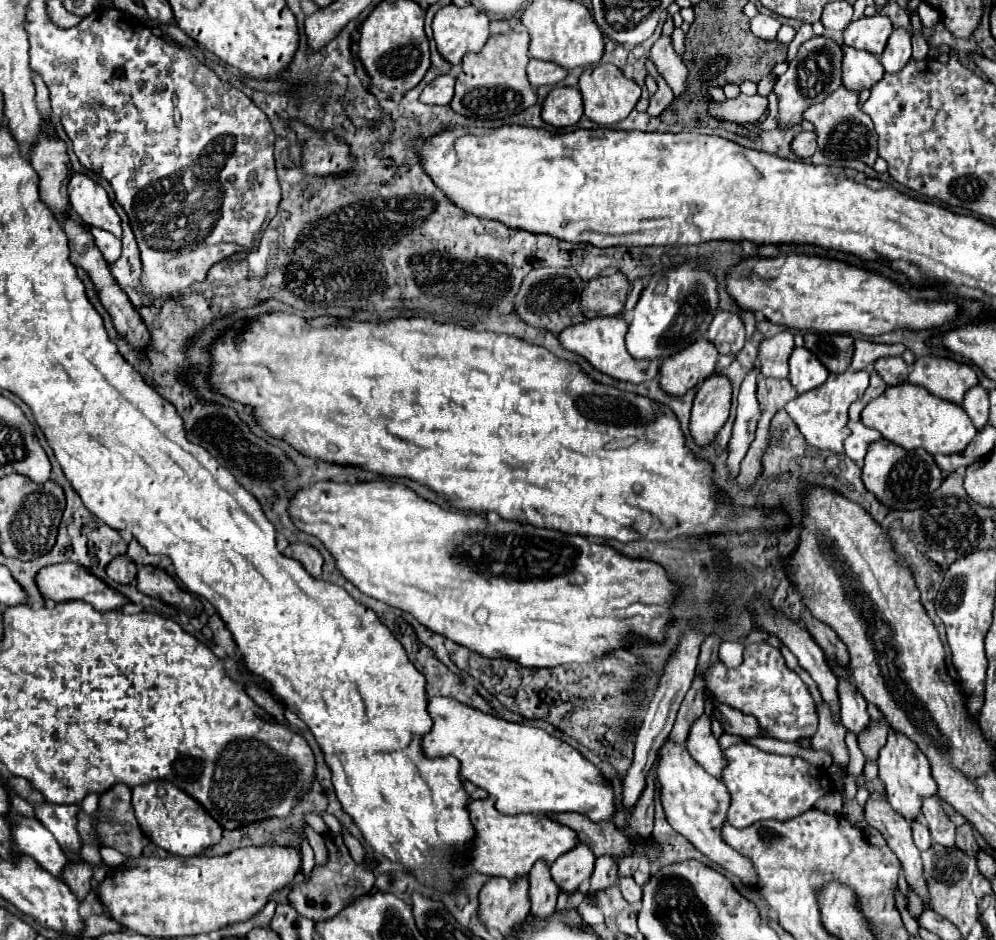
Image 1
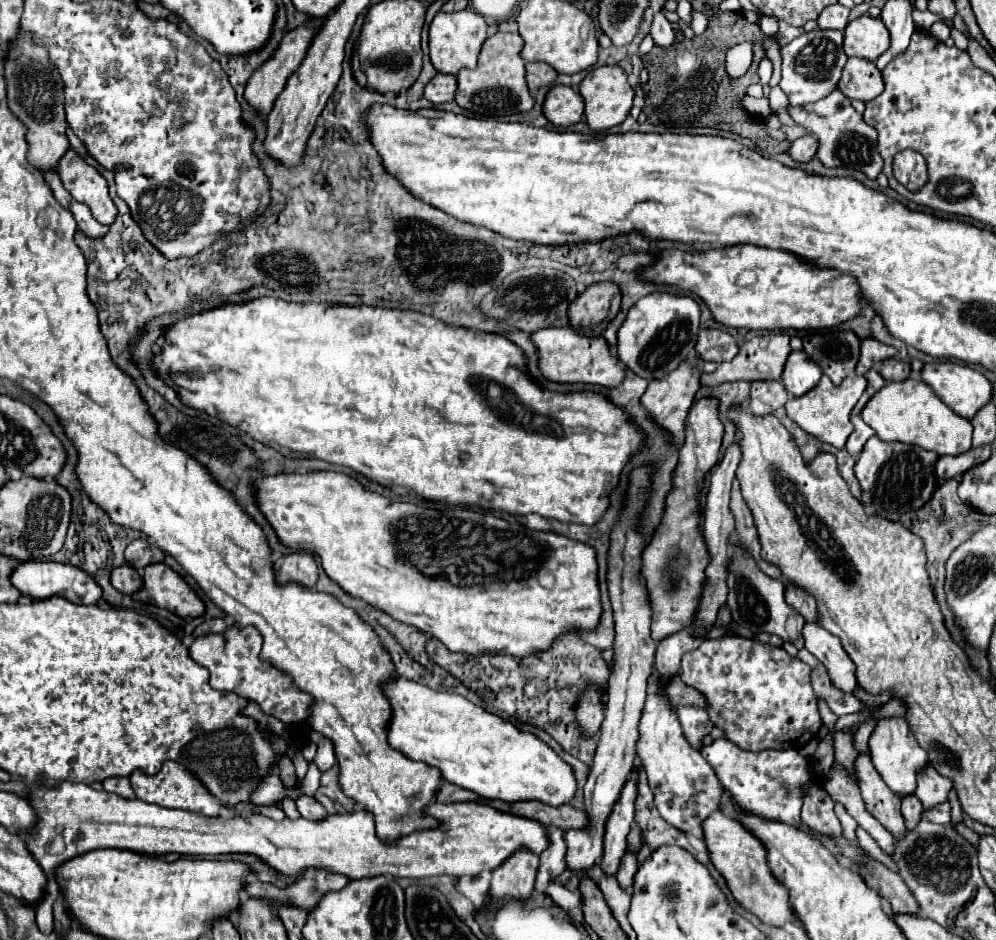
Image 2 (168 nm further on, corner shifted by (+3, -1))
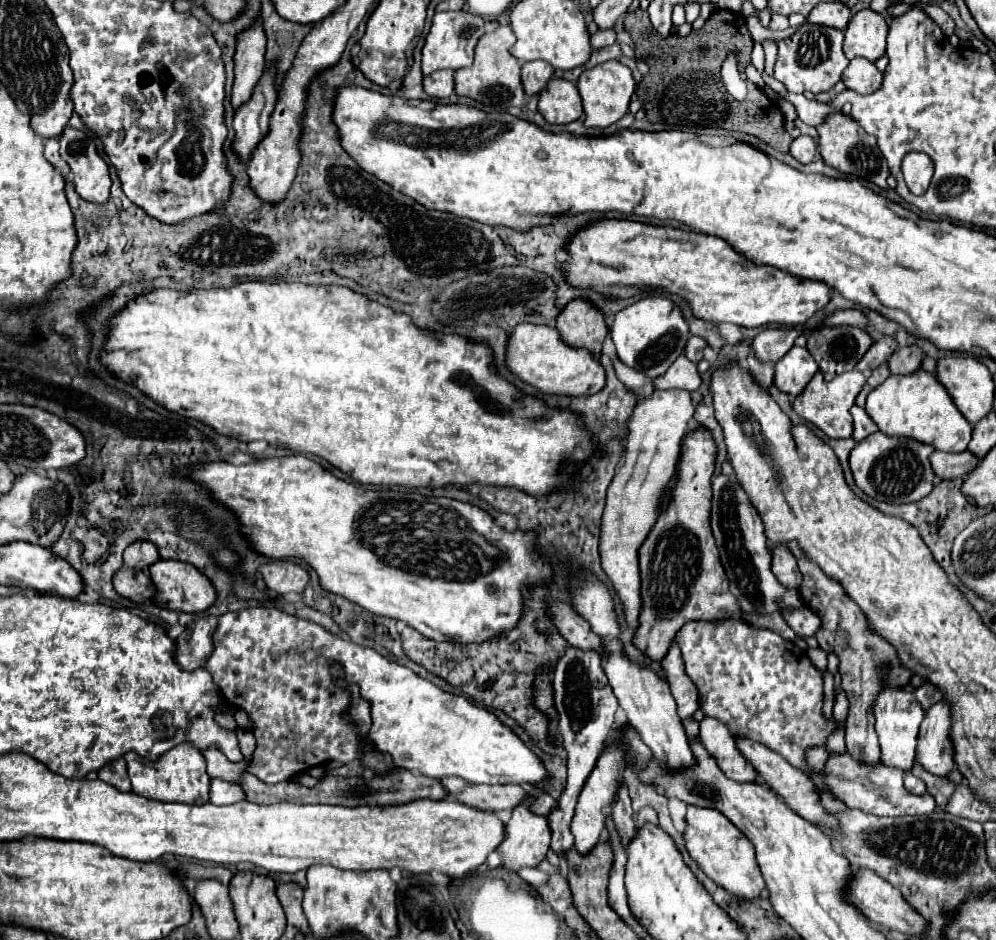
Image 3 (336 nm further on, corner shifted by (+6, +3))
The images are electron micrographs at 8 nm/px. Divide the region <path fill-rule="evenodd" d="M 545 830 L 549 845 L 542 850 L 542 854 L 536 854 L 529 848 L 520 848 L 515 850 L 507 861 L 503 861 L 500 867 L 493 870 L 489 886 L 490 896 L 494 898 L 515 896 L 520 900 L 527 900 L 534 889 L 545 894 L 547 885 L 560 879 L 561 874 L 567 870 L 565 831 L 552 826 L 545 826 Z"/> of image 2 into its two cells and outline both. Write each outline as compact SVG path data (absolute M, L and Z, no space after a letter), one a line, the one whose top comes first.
M545 826L549 845L539 854L540 865L535 880L535 891L546 893L549 883L560 879L567 870L567 844L564 840L565 831L552 826Z
M529 848L515 850L492 872L489 895L494 898L515 896L527 900L535 889L536 874L540 865L539 854Z

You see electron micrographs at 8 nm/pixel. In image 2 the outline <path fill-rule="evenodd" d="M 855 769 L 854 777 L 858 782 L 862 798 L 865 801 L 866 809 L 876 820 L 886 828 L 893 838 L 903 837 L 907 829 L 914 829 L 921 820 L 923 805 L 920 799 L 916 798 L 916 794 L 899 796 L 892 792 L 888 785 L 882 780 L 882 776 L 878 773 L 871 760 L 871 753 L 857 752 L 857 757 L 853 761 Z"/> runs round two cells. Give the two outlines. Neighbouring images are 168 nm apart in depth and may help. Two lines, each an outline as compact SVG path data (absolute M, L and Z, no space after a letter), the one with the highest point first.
M857 752L853 768L866 809L893 838L903 837L907 828L901 812L901 796L892 792L884 783L872 763L871 753Z
M909 793L901 796L901 812L905 820L907 829L914 829L921 820L923 805L920 799L916 798L916 794Z

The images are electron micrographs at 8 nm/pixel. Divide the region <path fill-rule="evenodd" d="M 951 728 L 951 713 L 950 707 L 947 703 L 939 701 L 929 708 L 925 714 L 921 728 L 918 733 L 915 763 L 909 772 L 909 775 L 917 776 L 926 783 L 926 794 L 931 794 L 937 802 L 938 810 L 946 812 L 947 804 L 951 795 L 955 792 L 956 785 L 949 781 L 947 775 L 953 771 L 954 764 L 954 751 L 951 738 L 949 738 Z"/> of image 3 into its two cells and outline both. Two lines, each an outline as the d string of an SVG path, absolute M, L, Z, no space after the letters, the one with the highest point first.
M942 700L928 709L918 733L915 762L937 777L947 777L955 767L950 728L950 707Z
M916 762L913 764L909 775L922 779L926 783L926 794L931 794L934 797L938 810L946 812L947 804L949 804L949 799L951 799L951 795L955 792L956 785L949 781L948 777L932 775Z

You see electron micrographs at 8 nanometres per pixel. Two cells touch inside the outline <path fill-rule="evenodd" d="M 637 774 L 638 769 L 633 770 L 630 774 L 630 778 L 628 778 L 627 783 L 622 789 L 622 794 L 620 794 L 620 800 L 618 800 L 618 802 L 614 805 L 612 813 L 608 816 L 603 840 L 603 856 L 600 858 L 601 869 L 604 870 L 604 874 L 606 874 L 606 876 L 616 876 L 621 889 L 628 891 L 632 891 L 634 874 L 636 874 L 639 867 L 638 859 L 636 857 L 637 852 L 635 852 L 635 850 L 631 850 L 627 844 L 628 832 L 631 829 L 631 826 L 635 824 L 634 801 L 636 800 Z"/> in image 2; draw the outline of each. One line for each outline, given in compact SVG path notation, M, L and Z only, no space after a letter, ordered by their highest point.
M638 769L633 770L622 789L620 800L614 805L605 825L604 850L600 858L601 869L606 876L615 876L620 858L624 855L628 832L635 824L635 805Z
M627 847L624 855L620 858L620 864L617 866L615 876L621 889L632 891L634 874L636 874L639 867L636 855L637 852L635 852L635 850Z

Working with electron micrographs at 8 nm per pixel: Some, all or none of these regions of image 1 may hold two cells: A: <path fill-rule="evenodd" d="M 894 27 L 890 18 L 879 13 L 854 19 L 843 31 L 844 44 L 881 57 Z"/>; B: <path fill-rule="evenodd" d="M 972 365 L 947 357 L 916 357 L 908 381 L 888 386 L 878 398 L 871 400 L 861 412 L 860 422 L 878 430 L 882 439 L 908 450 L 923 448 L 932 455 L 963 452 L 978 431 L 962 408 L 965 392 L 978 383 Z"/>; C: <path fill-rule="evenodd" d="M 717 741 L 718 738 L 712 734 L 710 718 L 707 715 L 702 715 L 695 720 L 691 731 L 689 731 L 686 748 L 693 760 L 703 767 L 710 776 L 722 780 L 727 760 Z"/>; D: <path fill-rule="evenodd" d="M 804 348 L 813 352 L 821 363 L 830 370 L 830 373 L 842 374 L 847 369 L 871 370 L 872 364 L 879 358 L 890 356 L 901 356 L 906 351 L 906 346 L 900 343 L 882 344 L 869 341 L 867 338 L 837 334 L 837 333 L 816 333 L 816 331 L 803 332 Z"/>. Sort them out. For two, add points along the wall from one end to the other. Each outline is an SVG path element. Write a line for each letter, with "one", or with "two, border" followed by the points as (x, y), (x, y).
A: one
B: two, border (907, 381), (924, 387), (931, 394), (939, 398), (961, 405)
C: one
D: two, border (855, 336), (851, 352), (849, 367)

